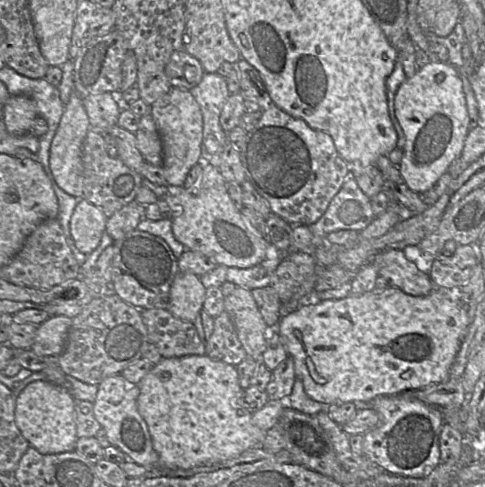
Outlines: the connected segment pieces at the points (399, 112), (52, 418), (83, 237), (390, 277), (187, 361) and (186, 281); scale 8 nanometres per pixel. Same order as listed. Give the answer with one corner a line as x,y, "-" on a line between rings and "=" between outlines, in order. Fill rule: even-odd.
431,61
419,68
399,86
394,112
405,136
399,172
410,190
426,192
460,156
469,132
466,98
458,68
447,62
=
44,380
31,382
17,396
15,422
30,446
43,455
74,451
77,442
76,400
62,387
=
86,199
78,200
70,219
70,233
76,248
89,255
101,242
107,218
=
402,250
382,251
371,261
377,265
378,274
384,278
387,286
399,288
412,296
428,295
435,288
429,275
409,261
=
207,355
163,358
137,383
138,412
147,424
153,449
159,456
158,466
188,470
236,458
253,447
261,447
266,432
252,423
252,413
244,400
236,368
=
179,271
170,288
167,310
181,320
193,323
203,309
205,292
198,276

